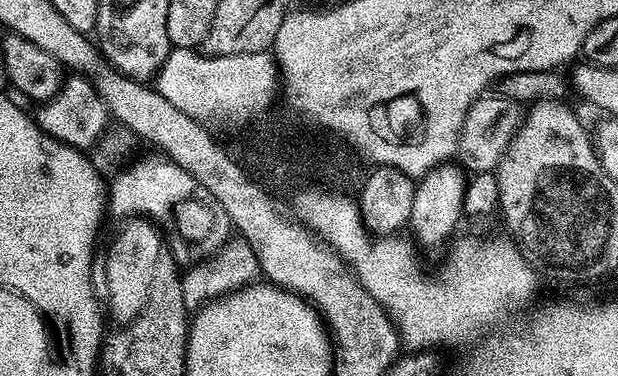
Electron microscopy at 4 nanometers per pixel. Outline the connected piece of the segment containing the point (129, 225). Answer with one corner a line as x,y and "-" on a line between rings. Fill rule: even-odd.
144,216
127,217
113,240
106,256
106,290
113,316
120,322
131,323
147,306
154,266
164,246
157,228

